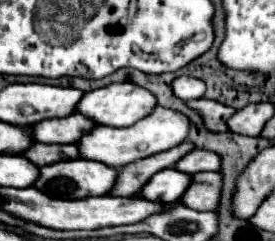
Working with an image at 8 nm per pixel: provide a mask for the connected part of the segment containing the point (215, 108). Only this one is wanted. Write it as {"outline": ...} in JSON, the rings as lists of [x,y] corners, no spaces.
{"outline":[[[206,97],[190,101],[188,105],[202,115],[206,127],[210,127],[212,131],[228,131],[228,119],[236,113],[234,107],[226,107],[224,103],[210,101]]]}

